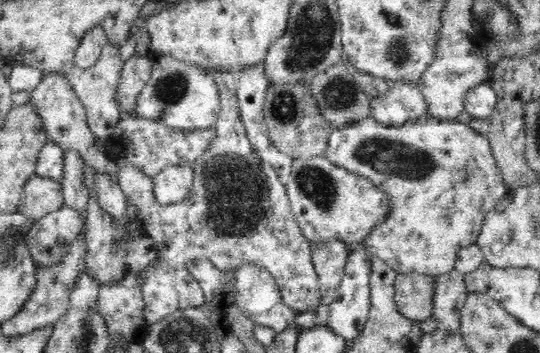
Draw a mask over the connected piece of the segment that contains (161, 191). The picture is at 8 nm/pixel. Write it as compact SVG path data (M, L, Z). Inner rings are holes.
M194 165L165 166L154 175L156 181L156 200L164 204L182 202L194 184Z

